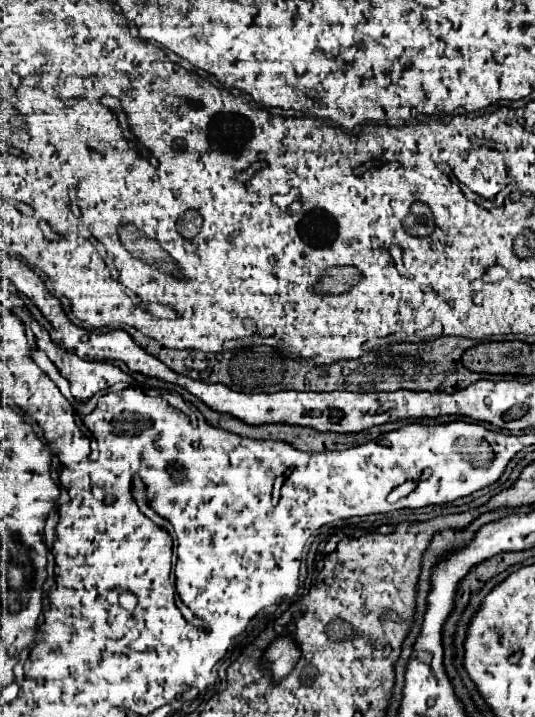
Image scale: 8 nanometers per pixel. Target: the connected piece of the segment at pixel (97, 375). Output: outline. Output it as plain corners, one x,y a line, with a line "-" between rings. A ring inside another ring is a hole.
47,332
35,335
36,347
46,353
49,344
51,350
51,360
53,364
59,368
59,372
70,382
70,388
75,400
85,402
89,400
95,392
105,390
117,382
127,382
131,384
131,376
125,374
121,368
109,364
109,362
89,362
83,358
79,358
77,354
71,354
67,350
63,350
61,346
57,346
55,342
51,342

